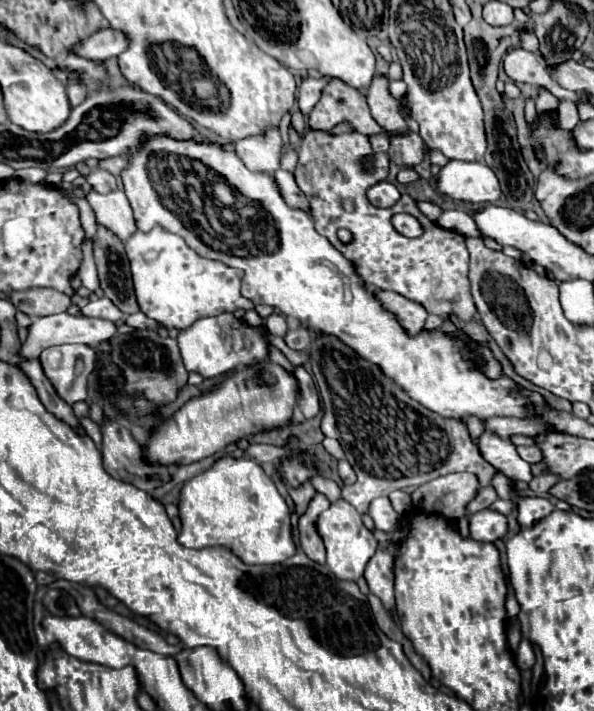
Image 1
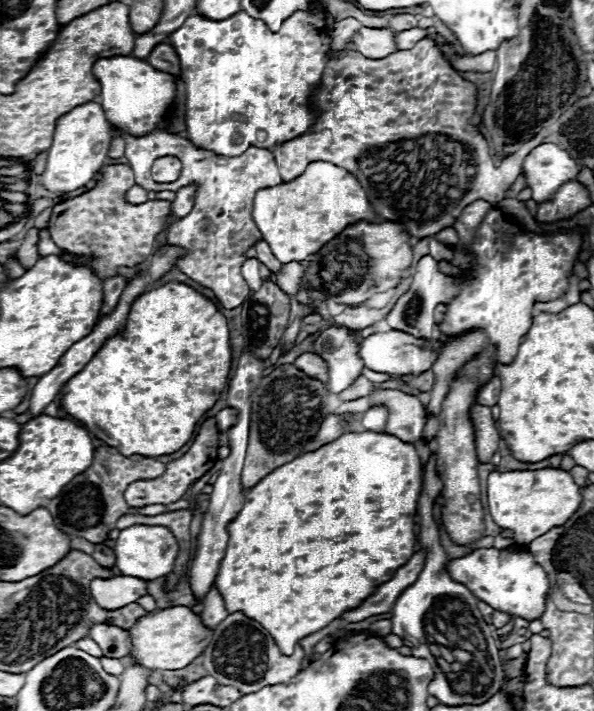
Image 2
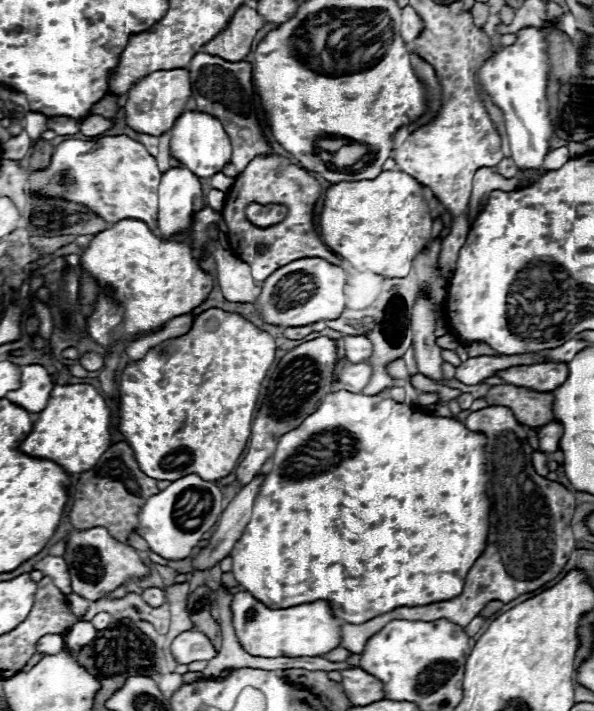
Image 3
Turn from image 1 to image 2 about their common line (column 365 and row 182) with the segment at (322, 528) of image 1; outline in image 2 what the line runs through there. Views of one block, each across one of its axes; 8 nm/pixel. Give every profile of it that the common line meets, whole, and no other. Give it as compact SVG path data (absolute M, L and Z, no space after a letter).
M540 144L524 158L522 172L526 174L526 186L532 190L532 200L542 204L578 176L578 164L560 146Z

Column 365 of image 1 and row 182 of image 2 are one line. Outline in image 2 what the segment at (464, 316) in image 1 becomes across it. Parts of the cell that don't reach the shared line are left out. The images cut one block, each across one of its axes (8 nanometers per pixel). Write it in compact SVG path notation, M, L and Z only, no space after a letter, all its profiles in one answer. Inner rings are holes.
M116 128L116 134L120 138L124 138L124 142L126 142L124 156L128 158L128 162L134 170L136 184L142 186L144 190L178 192L180 188L184 188L188 184L196 184L194 206L192 206L190 214L168 226L166 244L186 250L186 254L176 260L176 266L188 278L210 288L224 308L230 310L230 308L240 306L250 294L250 288L240 274L240 264L246 260L246 250L250 246L254 246L254 242L258 238L262 238L260 230L256 228L256 224L252 220L254 194L260 188L276 186L276 184L284 182L280 178L280 172L278 172L272 152L264 150L264 148L248 148L244 154L234 156L234 158L218 156L210 150L196 148L190 140L176 136L176 134L168 134L160 128L156 128L144 136L130 136L128 132ZM162 156L174 156L182 162L182 172L176 182L160 182L158 184L152 180L150 168L152 168L154 160L162 158Z

